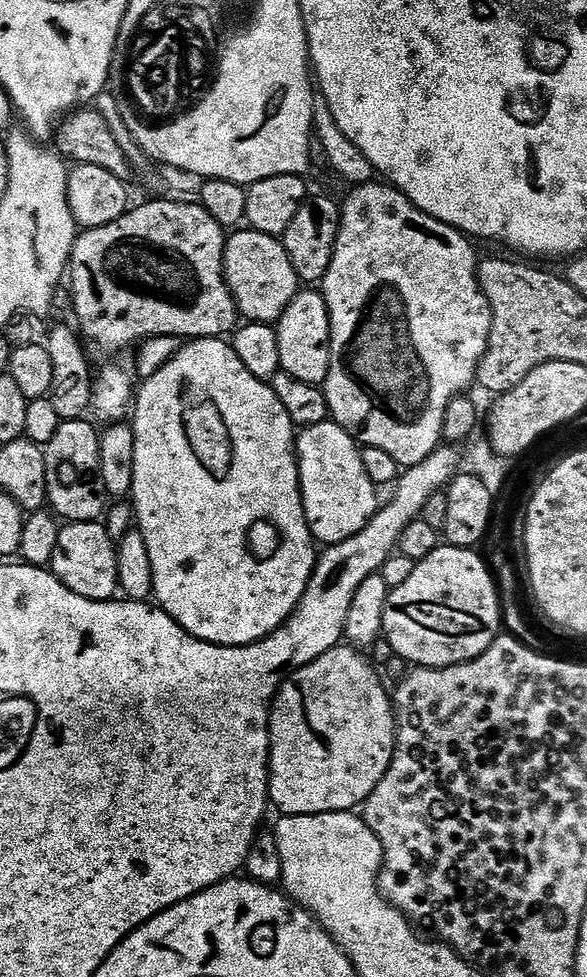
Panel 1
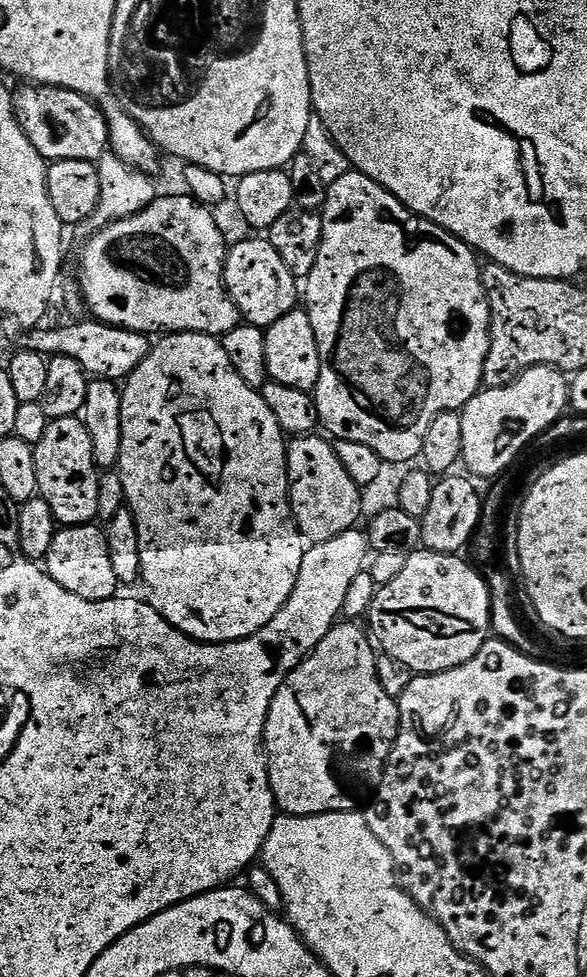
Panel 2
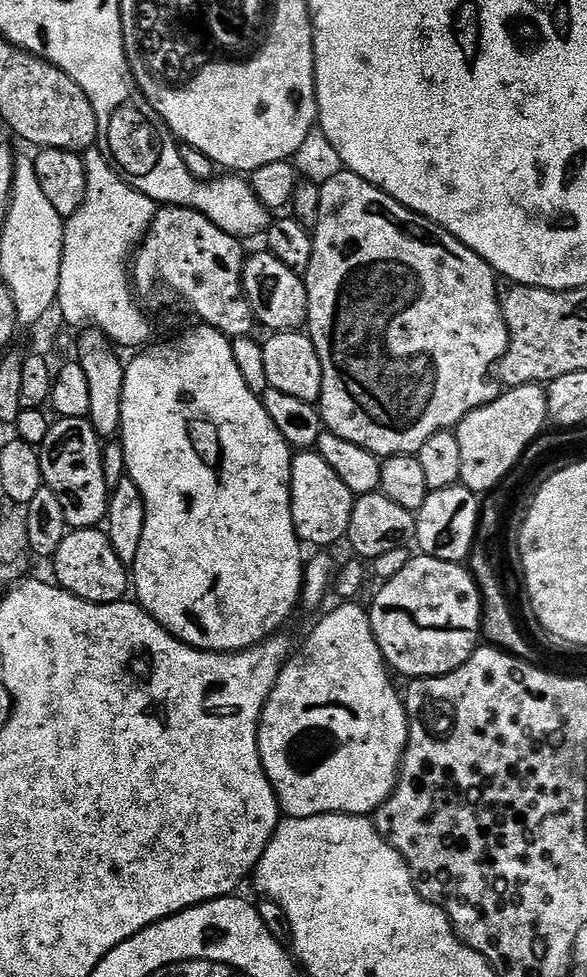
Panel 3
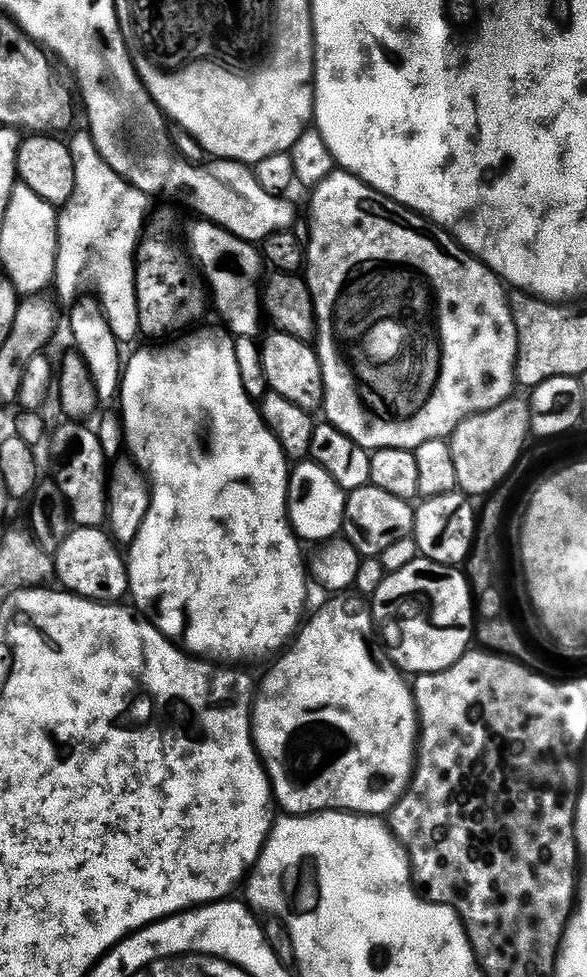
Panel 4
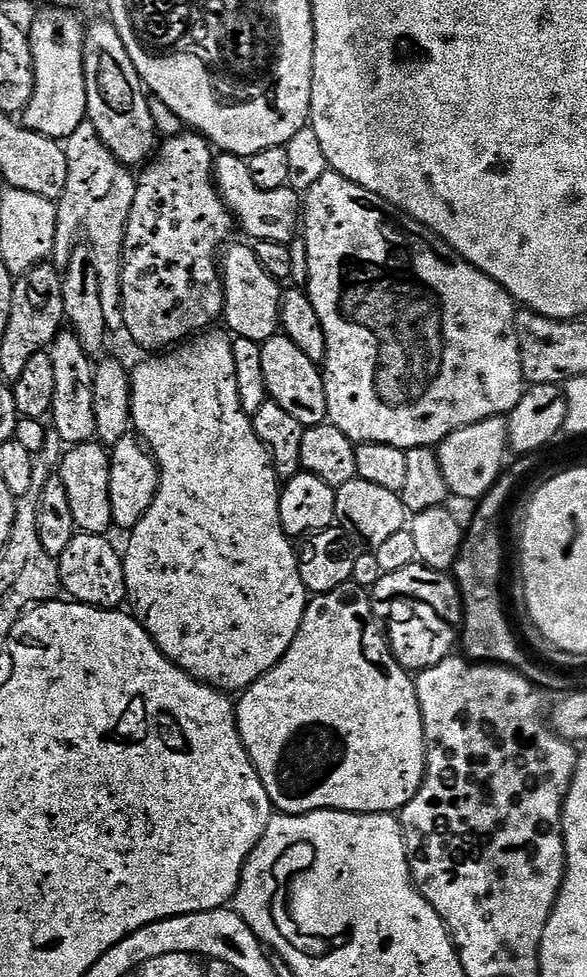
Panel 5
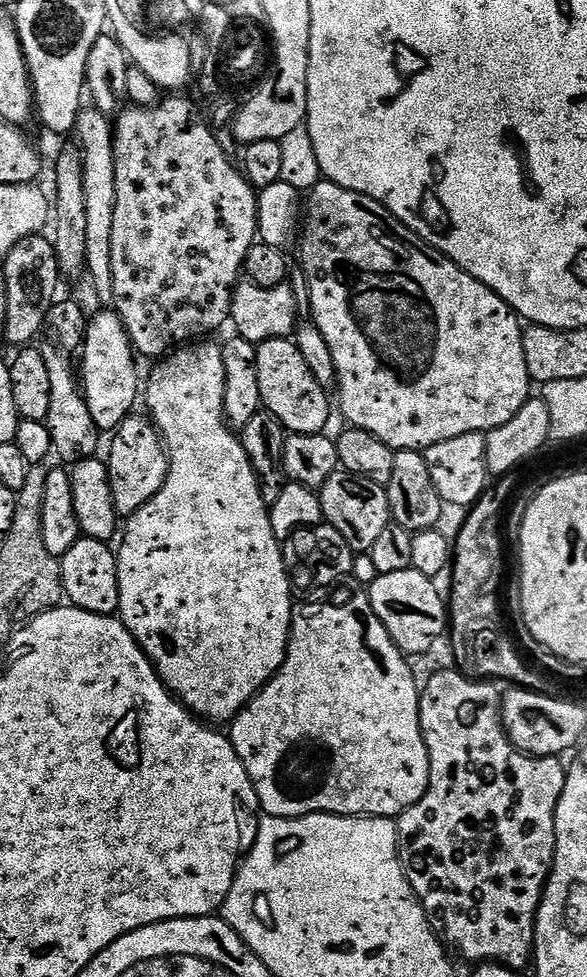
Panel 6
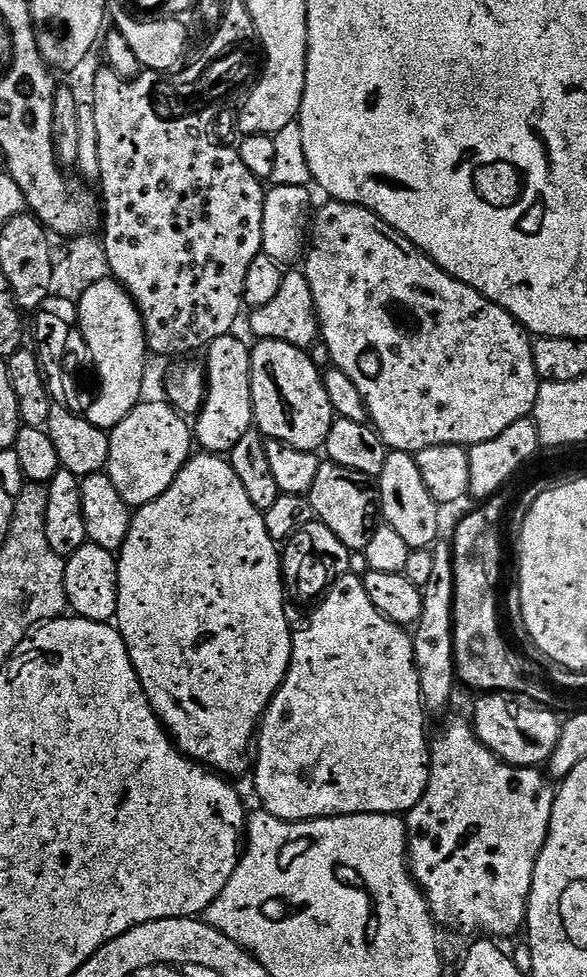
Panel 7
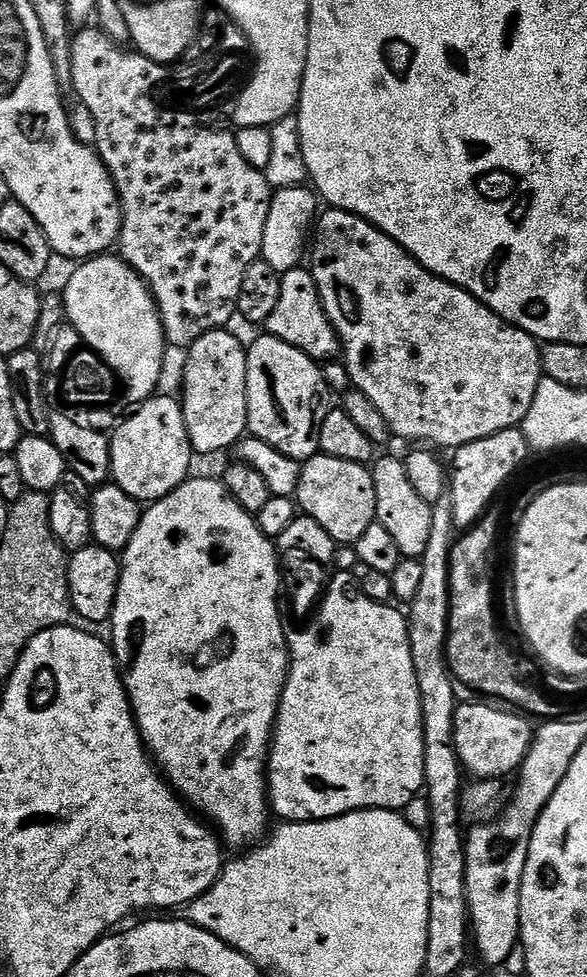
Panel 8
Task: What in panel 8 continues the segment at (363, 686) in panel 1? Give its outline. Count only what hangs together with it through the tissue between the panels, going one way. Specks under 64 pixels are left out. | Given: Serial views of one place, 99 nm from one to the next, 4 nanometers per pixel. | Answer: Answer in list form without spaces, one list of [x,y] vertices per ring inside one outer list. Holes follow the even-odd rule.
[[[340,572],[331,577],[330,583],[319,601],[320,613],[316,621],[305,632],[291,633],[288,640],[290,663],[288,683],[280,696],[280,711],[276,714],[274,739],[270,745],[270,755],[266,765],[266,784],[270,789],[270,808],[284,822],[311,822],[332,820],[335,816],[345,816],[347,812],[367,812],[369,808],[404,810],[404,807],[422,792],[424,780],[424,728],[422,702],[414,658],[411,656],[411,642],[408,637],[408,621],[405,613],[399,612],[388,602],[381,602],[364,595],[361,585],[352,581],[348,572]]]

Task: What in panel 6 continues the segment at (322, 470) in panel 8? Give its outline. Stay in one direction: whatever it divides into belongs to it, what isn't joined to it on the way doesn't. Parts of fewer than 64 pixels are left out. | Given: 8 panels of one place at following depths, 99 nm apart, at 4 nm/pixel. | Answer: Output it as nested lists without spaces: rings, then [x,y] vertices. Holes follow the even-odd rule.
[[[338,470],[326,480],[319,493],[325,523],[343,537],[353,553],[367,553],[374,546],[375,539],[392,523],[388,491],[383,485],[370,479]]]

